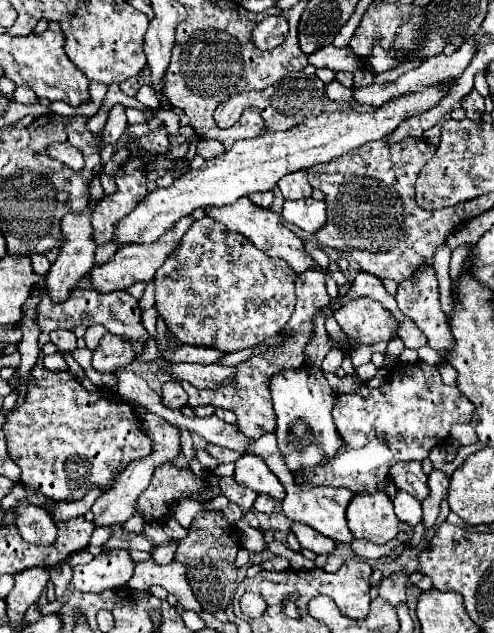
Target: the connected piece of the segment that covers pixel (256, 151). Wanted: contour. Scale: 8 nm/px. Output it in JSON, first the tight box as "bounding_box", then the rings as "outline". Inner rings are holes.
{"bounding_box":[114,85,446,245],"outline":[[[432,85],[412,95],[396,97],[372,113],[358,113],[358,111],[336,111],[328,115],[320,113],[288,131],[264,133],[254,139],[242,139],[234,143],[234,147],[224,155],[208,159],[202,169],[188,171],[186,175],[178,177],[170,187],[166,189],[158,187],[156,191],[148,193],[140,201],[140,205],[118,223],[114,239],[122,245],[152,243],[158,237],[162,237],[170,227],[174,227],[178,219],[190,215],[198,207],[208,207],[208,205],[222,207],[254,191],[272,191],[278,179],[288,173],[308,169],[316,163],[328,163],[368,141],[376,141],[390,135],[404,119],[432,109],[444,95],[446,95],[446,87]]]}

